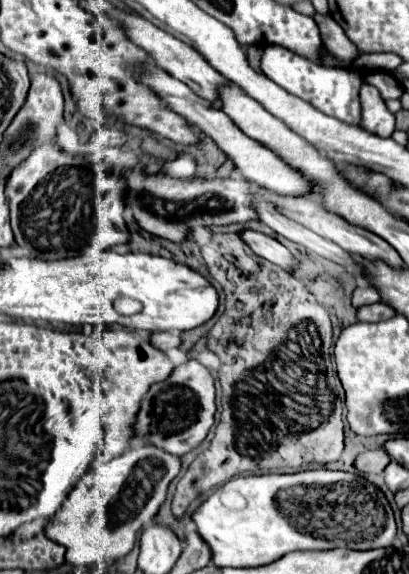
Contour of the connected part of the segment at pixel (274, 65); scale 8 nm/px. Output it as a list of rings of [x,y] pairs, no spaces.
[[[266,46],[260,56],[260,66],[262,66],[262,72],[272,82],[282,86],[286,92],[310,102],[314,108],[318,108],[320,112],[324,112],[328,116],[334,116],[346,124],[358,126],[358,122],[360,122],[358,92],[360,92],[362,76],[356,70],[320,66],[320,64],[314,64],[314,62],[286,50],[284,46]]]

